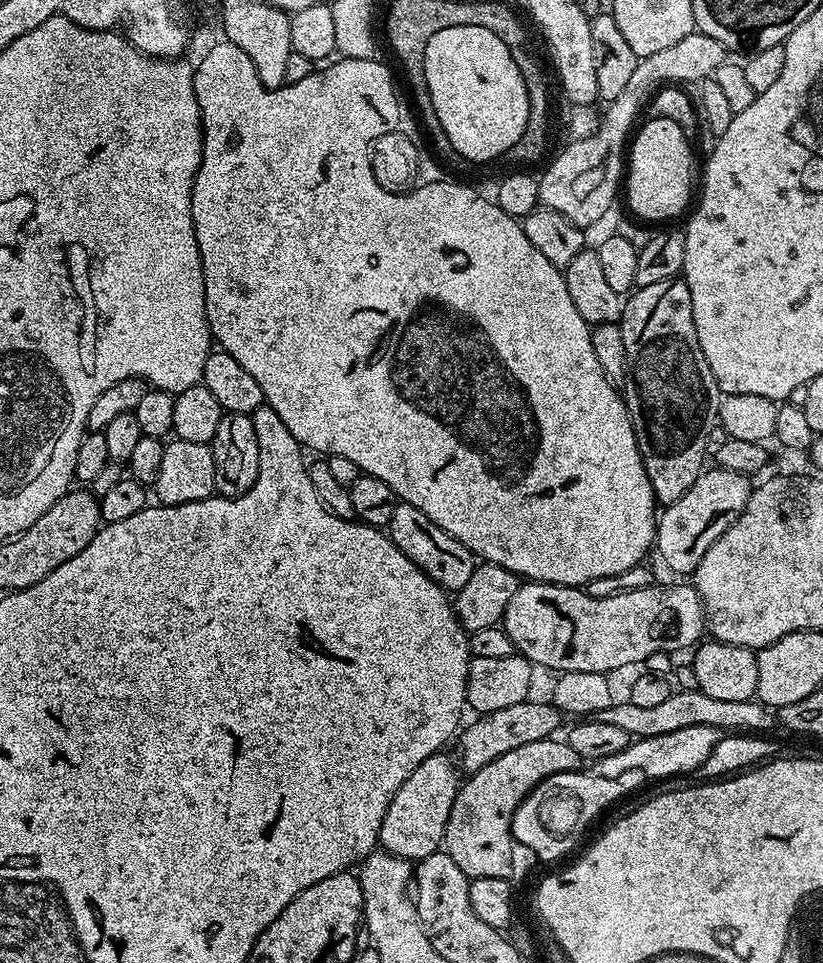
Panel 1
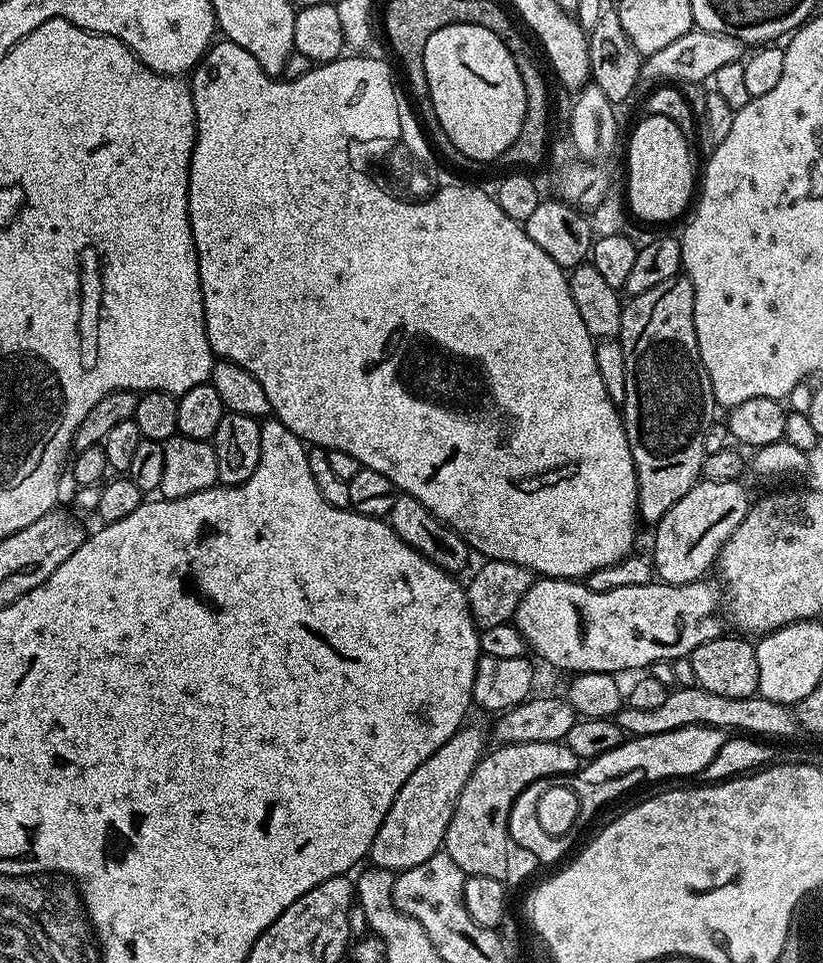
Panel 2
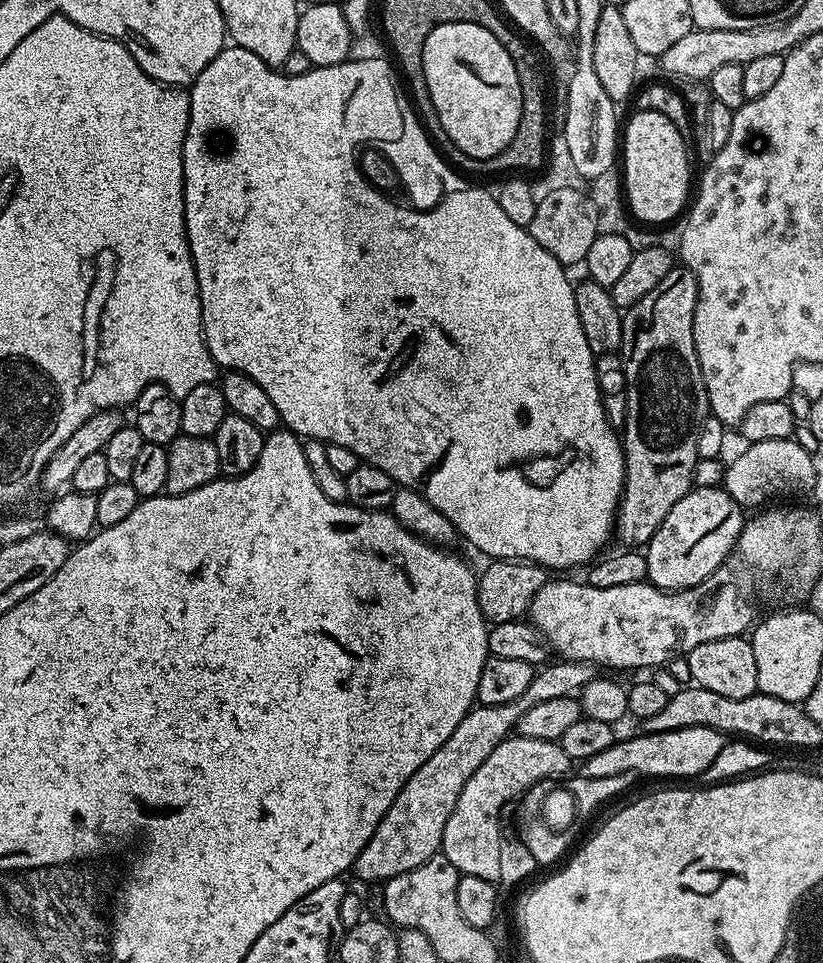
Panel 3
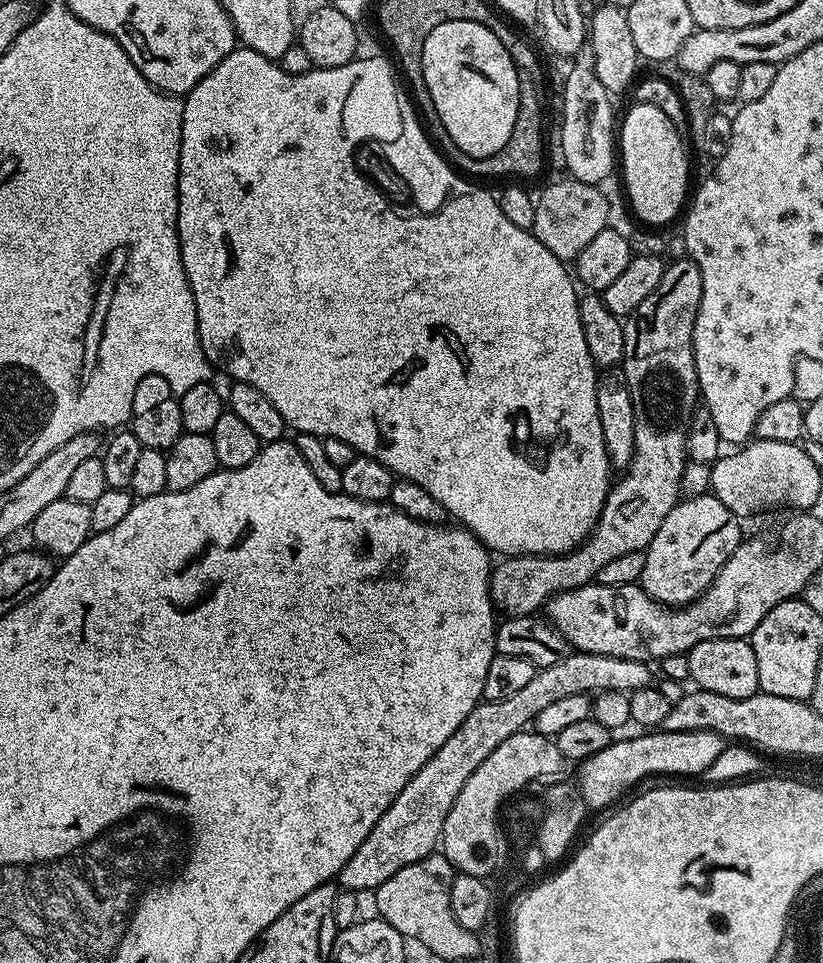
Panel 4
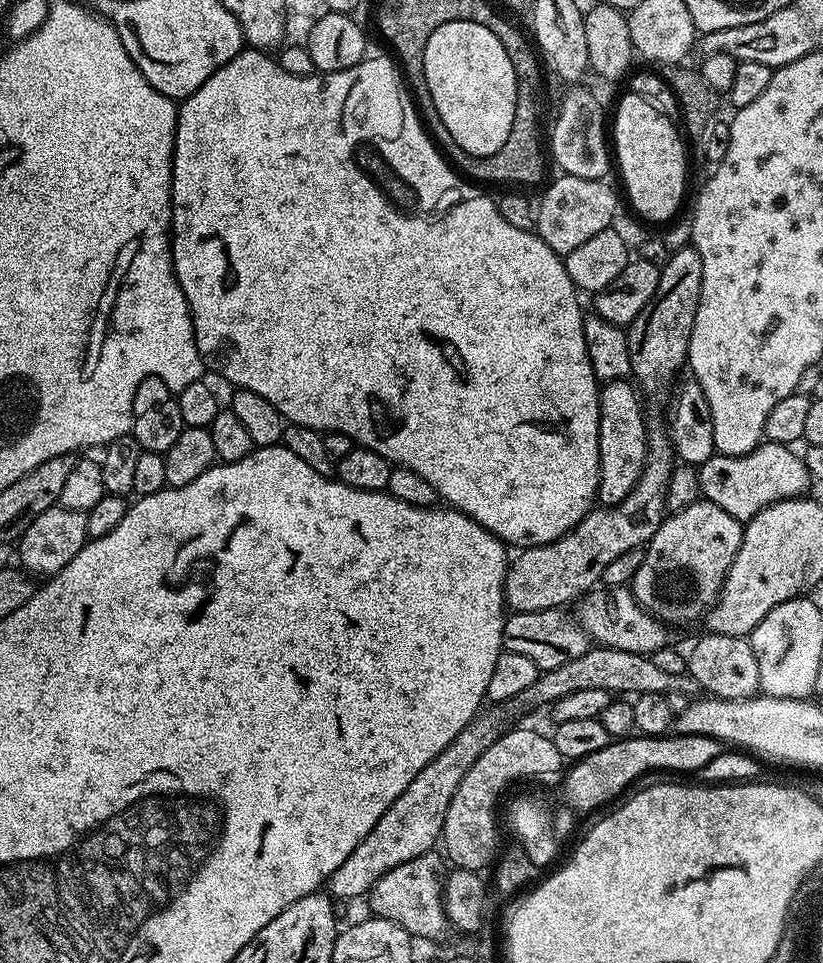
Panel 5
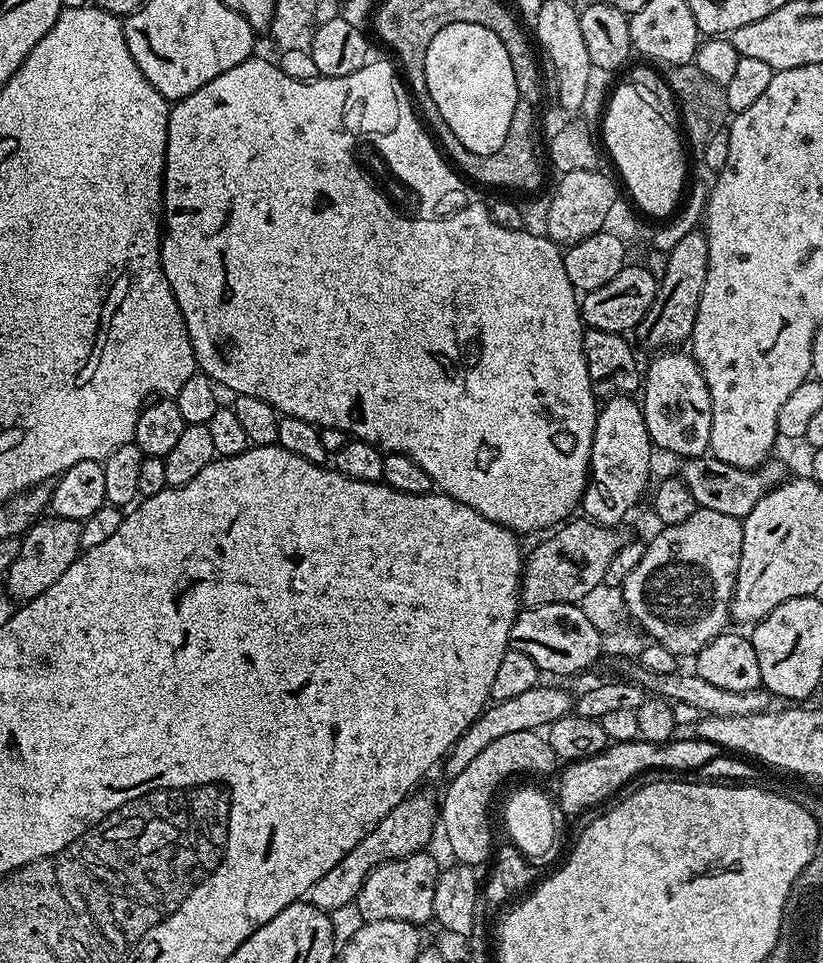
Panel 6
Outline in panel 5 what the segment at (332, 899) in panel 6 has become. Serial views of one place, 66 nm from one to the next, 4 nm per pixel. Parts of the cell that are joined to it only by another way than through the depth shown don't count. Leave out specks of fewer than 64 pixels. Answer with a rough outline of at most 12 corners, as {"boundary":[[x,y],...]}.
{"boundary":[[479,713],[378,818],[326,882],[367,897],[382,874],[441,843],[466,770],[502,735]]}

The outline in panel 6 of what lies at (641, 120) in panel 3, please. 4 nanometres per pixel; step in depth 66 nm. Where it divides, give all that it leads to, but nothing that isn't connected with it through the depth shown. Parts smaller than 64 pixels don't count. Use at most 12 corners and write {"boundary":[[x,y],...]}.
{"boundary":[[611,89],[604,144],[644,216],[677,211],[681,133],[640,89]]}

